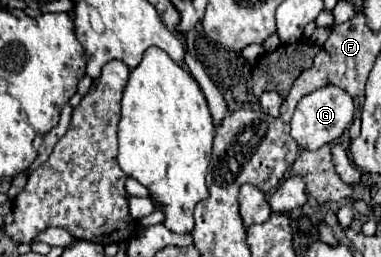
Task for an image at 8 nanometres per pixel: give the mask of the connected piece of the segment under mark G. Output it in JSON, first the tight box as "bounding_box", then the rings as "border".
{"bounding_box":[292,85,354,151],"border":[[[328,85],[328,87],[316,89],[314,93],[306,95],[298,103],[298,107],[294,111],[294,117],[292,117],[292,139],[302,149],[316,151],[326,143],[334,143],[348,129],[348,125],[352,121],[354,121],[354,101],[352,101],[352,97],[344,89]]]}

